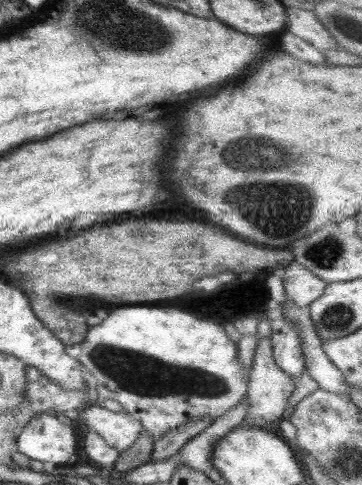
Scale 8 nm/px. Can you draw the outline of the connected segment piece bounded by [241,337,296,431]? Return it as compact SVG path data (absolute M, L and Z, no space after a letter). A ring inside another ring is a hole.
M257 337L257 346L255 346L255 354L251 368L249 369L249 382L247 382L247 402L249 408L241 425L249 425L250 427L259 427L274 431L275 426L281 420L281 414L285 410L285 402L287 397L294 391L294 383L296 380L287 377L285 373L275 366L273 359L271 359L271 344L270 338ZM255 418L255 423L252 419Z

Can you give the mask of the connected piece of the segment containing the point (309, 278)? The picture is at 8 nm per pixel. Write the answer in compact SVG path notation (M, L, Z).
M294 260L282 269L281 277L284 296L291 299L297 308L307 308L323 292L326 285Z

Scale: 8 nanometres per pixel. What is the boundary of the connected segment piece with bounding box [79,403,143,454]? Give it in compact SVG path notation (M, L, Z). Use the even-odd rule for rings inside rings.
M88 403L79 411L89 432L94 432L119 454L127 450L142 428L139 421L125 411L109 411L97 403Z

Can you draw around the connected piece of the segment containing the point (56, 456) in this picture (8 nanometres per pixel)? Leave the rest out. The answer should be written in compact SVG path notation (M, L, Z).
M42 412L31 418L15 440L17 452L29 461L65 466L67 459L75 454L73 427L66 425L63 417L54 412Z

